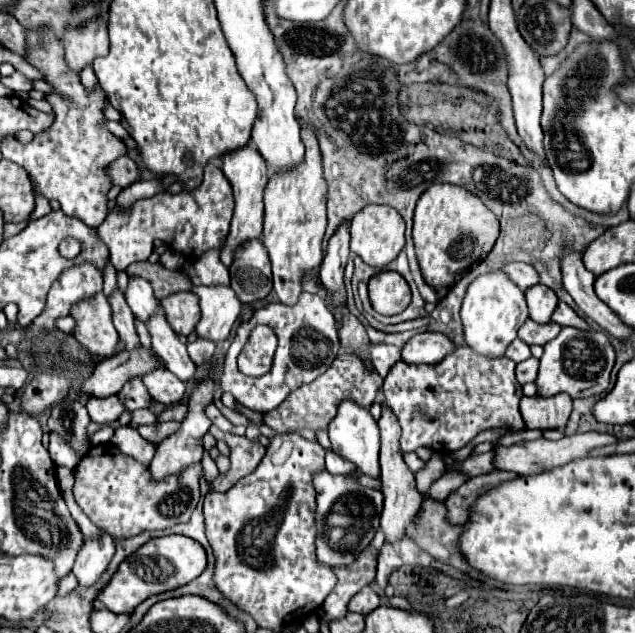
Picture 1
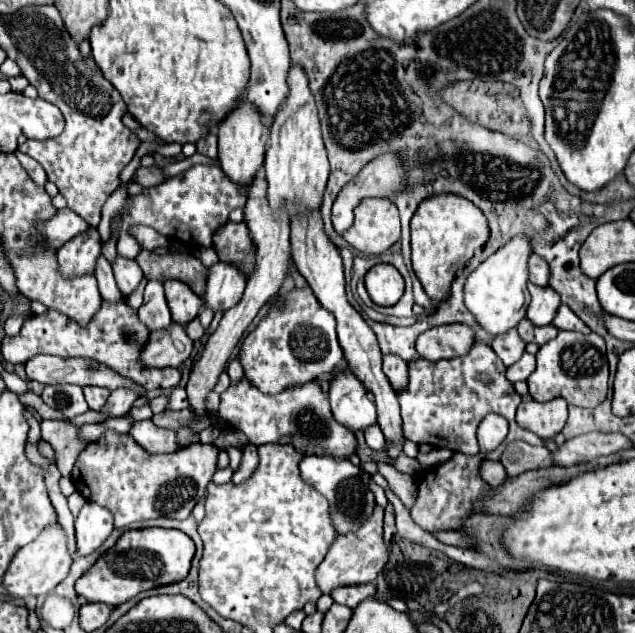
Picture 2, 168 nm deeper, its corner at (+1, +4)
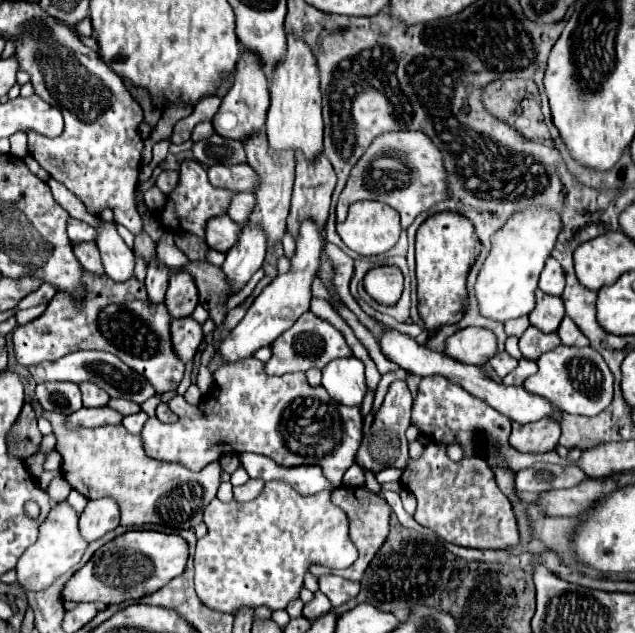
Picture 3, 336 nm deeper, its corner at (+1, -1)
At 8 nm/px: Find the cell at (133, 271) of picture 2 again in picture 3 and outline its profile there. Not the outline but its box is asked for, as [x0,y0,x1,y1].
[96,221,134,281]

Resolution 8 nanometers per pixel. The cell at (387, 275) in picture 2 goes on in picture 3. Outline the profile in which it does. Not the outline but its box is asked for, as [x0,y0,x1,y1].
[364,265,402,305]

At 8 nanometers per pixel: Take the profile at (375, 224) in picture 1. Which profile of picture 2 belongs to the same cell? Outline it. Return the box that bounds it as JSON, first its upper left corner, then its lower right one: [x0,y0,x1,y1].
[344,198,400,256]

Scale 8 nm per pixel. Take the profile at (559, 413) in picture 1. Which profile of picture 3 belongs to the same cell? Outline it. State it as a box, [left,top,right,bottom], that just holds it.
[510,419,560,453]

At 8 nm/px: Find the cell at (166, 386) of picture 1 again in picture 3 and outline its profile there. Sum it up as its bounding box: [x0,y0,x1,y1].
[14,271,184,393]

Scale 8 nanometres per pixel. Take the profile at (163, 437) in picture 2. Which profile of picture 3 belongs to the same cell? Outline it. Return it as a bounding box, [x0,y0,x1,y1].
[142,359,362,487]

